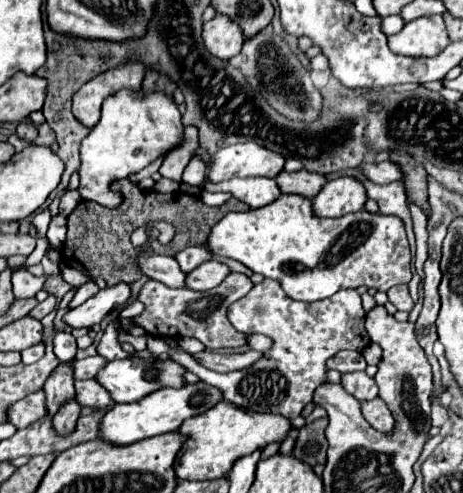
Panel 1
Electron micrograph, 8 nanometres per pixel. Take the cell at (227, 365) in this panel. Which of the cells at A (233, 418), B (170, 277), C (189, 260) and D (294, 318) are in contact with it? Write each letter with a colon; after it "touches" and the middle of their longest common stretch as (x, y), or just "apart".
A: apart
B: apart
C: apart
D: touches (223, 372)

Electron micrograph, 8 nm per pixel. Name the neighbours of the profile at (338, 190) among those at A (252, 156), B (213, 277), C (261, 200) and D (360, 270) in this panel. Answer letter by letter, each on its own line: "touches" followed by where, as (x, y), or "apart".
A: apart
B: apart
C: apart
D: touches (331, 217)

